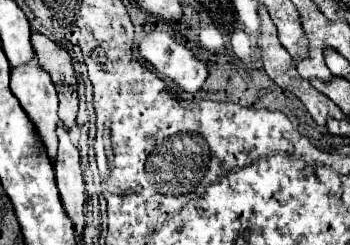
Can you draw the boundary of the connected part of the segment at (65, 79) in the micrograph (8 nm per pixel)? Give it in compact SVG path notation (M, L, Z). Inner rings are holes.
M32 32L32 48L36 52L40 66L48 70L48 74L52 76L52 82L56 86L58 100L60 100L58 116L64 122L64 126L70 128L78 112L78 94L76 94L78 86L76 86L70 54L38 32Z

